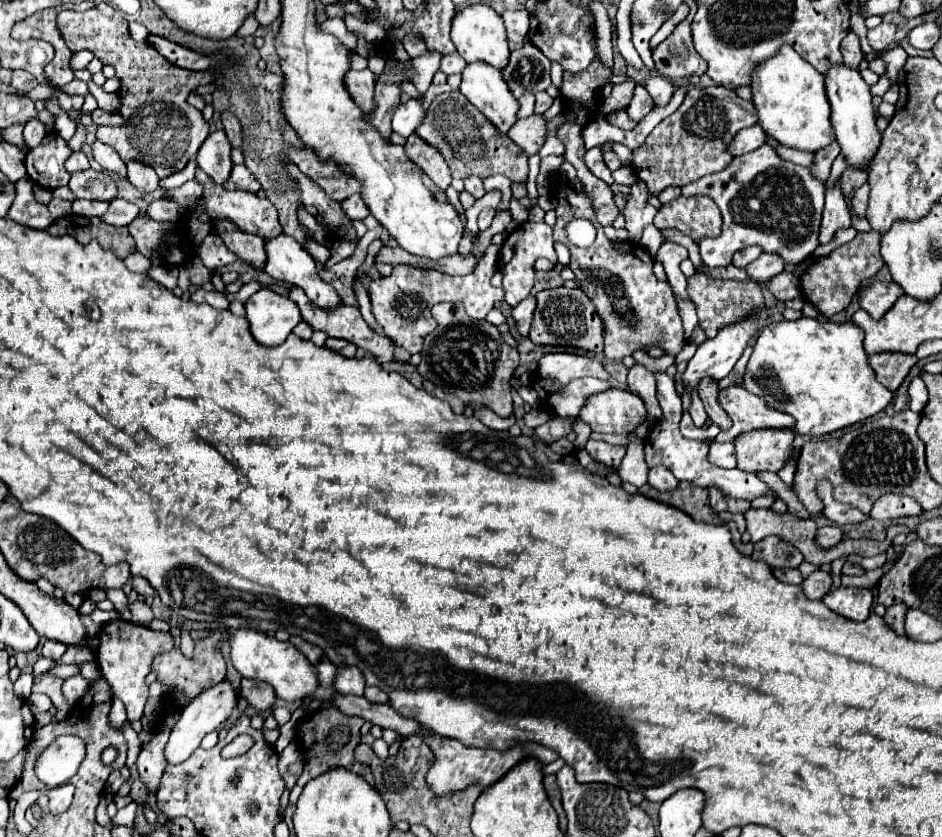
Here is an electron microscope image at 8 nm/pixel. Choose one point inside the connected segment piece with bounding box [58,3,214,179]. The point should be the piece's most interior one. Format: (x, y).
(160, 129)

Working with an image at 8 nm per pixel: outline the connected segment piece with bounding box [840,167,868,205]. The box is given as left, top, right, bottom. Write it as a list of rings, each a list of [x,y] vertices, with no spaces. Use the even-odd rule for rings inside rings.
[[[848,167],[842,175],[840,175],[840,181],[842,181],[842,187],[846,189],[846,199],[848,199],[848,205],[850,205],[850,199],[854,195],[854,191],[868,181],[868,173],[862,171],[862,169],[854,169],[854,167]]]

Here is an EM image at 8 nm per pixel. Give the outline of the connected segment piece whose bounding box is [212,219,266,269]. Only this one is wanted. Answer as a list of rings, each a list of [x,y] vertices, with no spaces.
[[[212,219],[212,227],[220,233],[226,247],[238,255],[238,259],[250,263],[256,269],[264,267],[264,239],[258,239],[258,235],[246,235],[246,231],[238,231],[230,219]]]

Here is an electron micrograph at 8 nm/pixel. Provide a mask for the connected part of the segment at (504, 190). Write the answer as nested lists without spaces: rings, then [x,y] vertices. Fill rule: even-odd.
[[[497,174],[484,179],[484,185],[486,185],[486,191],[498,190],[501,192],[502,201],[497,207],[498,210],[509,209],[511,201],[511,186],[512,182],[506,176]]]

